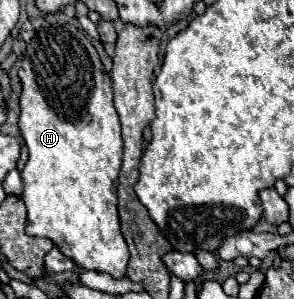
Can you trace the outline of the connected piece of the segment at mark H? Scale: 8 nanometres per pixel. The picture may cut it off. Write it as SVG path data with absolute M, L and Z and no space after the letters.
M67 16L49 22L37 32L33 42L27 44L19 78L23 84L19 100L19 130L29 148L29 160L21 170L25 184L21 198L27 206L25 232L29 236L51 240L61 254L71 258L75 266L83 270L97 270L107 272L113 278L123 278L127 272L129 250L117 214L117 178L123 154L121 126L113 108L111 78L103 70L87 32Z

